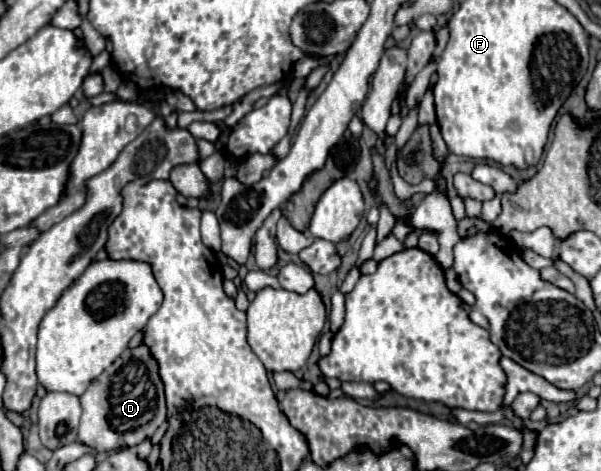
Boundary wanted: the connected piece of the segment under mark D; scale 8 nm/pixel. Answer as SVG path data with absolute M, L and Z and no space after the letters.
M149 346L127 348L91 386L81 394L81 424L79 440L89 442L99 452L131 448L143 438L153 436L159 424L167 418L165 386L159 376L159 364Z

